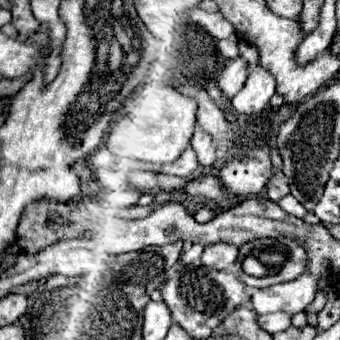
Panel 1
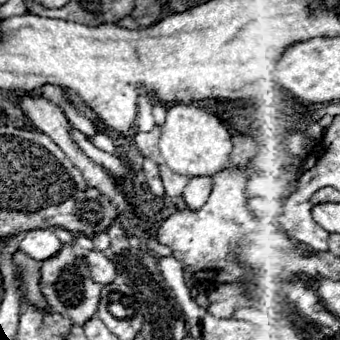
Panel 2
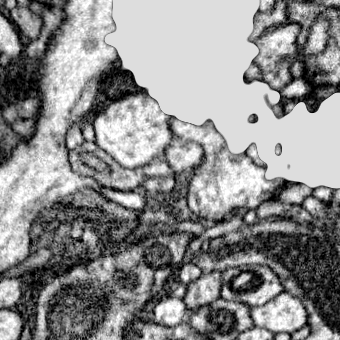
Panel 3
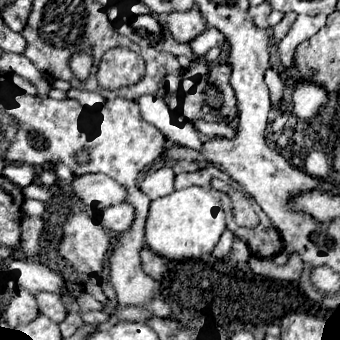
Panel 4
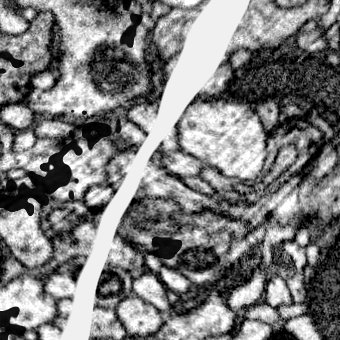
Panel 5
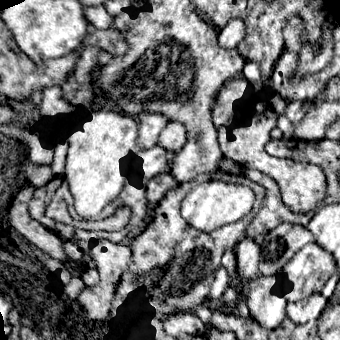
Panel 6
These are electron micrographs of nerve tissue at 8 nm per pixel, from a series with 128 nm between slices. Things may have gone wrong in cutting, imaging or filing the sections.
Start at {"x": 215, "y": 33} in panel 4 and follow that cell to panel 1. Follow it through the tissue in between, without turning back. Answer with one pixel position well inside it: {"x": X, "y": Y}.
{"x": 158, "y": 317}

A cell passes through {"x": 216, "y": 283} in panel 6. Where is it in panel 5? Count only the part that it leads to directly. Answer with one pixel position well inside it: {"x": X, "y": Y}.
{"x": 175, "y": 284}

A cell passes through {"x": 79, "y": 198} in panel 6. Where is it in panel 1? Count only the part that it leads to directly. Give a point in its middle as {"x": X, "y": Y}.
{"x": 155, "y": 124}

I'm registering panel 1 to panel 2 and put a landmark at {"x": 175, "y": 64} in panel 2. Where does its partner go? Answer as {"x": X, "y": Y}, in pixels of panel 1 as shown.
{"x": 60, "y": 110}

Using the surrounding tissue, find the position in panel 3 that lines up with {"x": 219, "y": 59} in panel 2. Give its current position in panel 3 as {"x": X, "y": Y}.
{"x": 92, "y": 64}

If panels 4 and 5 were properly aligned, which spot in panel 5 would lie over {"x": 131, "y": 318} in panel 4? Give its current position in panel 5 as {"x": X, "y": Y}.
{"x": 169, "y": 11}

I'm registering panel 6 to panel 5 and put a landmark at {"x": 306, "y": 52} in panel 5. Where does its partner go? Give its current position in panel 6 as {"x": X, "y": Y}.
{"x": 4, "y": 125}

